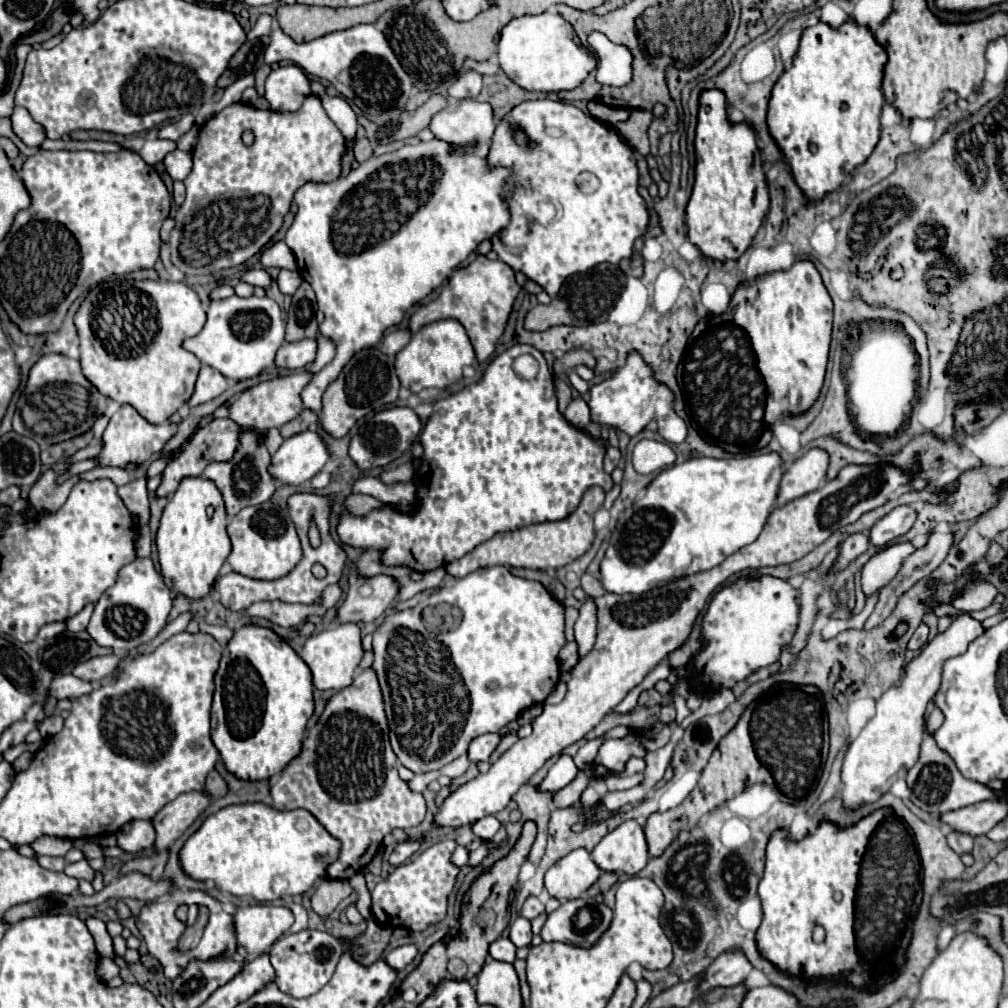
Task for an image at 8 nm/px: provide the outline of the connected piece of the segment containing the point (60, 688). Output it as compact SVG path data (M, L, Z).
M58 675L50 683L50 695L56 699L68 699L68 697L76 699L90 691L92 691L92 685L88 681L80 681L74 675Z

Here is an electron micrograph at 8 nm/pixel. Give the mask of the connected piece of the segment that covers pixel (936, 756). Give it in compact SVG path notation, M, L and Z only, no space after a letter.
M930 735L924 737L920 757L918 757L916 765L908 769L906 783L912 789L910 801L916 807L928 811L930 815L936 815L936 813L942 815L942 813L948 813L948 811L954 811L954 809L960 809L966 805L974 805L978 801L986 801L986 799L994 797L994 791L988 789L986 785L976 785L976 781L962 777L956 763L952 761L952 757L946 751L942 751L936 745L936 741L932 741Z

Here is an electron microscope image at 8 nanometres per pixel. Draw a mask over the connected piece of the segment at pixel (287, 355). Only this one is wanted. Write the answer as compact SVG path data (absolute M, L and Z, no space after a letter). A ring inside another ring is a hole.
M302 339L296 343L286 343L278 349L276 365L280 369L306 369L316 357L316 339Z

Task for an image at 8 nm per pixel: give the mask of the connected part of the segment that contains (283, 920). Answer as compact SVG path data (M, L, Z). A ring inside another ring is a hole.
M250 905L240 907L234 913L234 925L238 935L238 951L250 959L262 955L280 935L284 935L294 923L294 915L288 907L276 905Z

